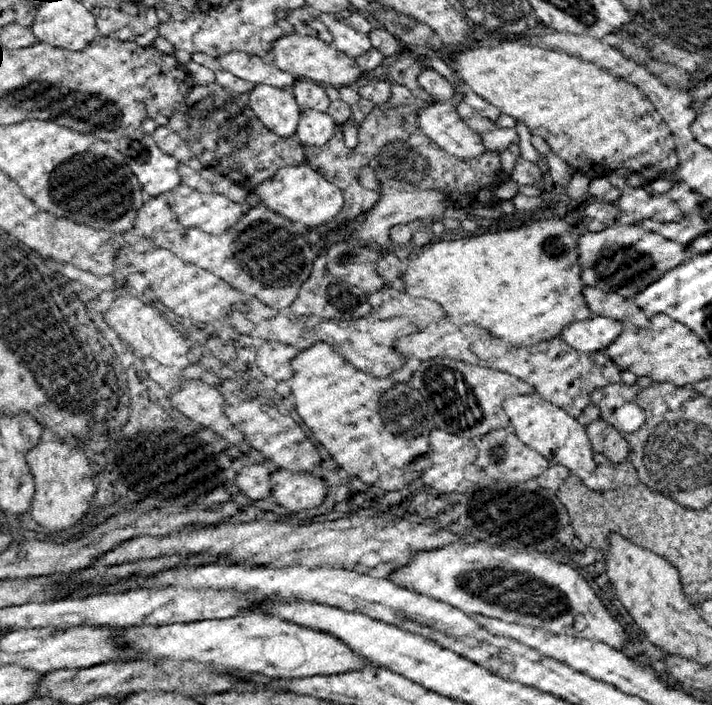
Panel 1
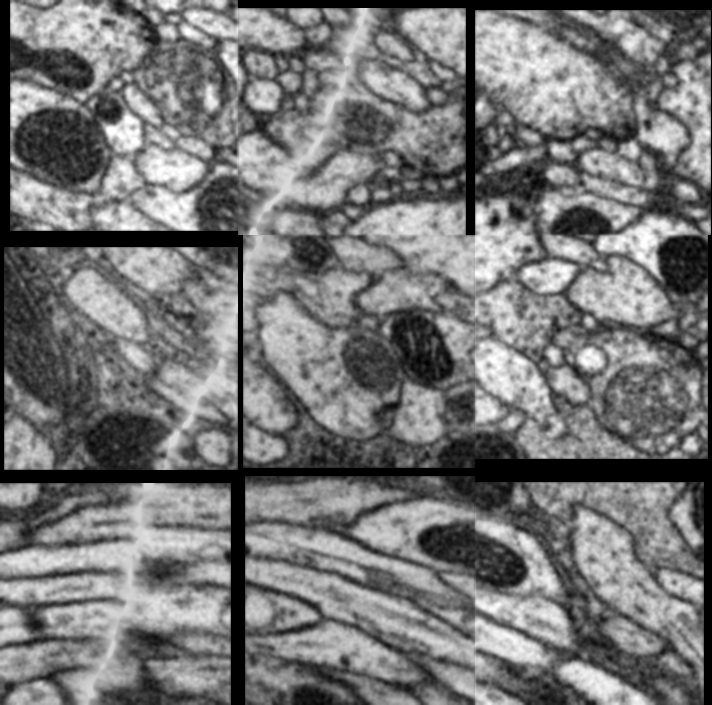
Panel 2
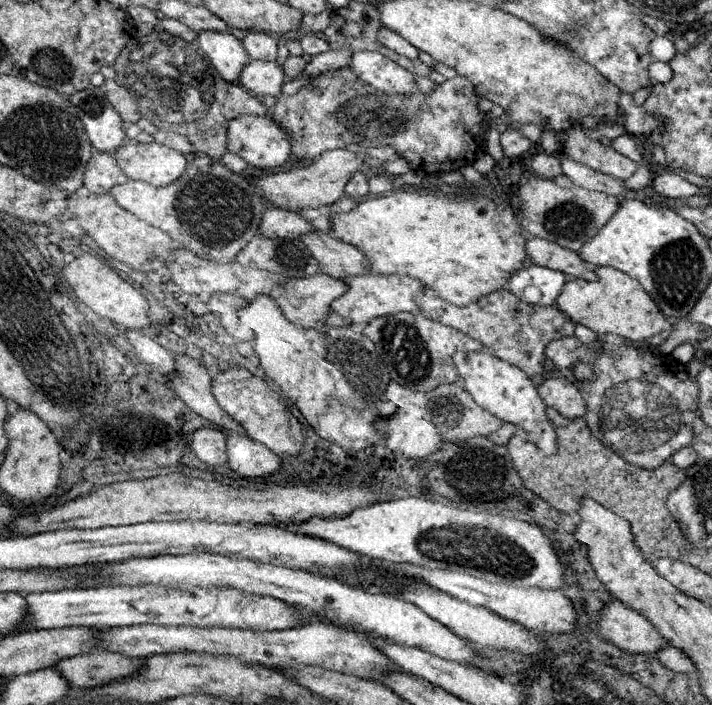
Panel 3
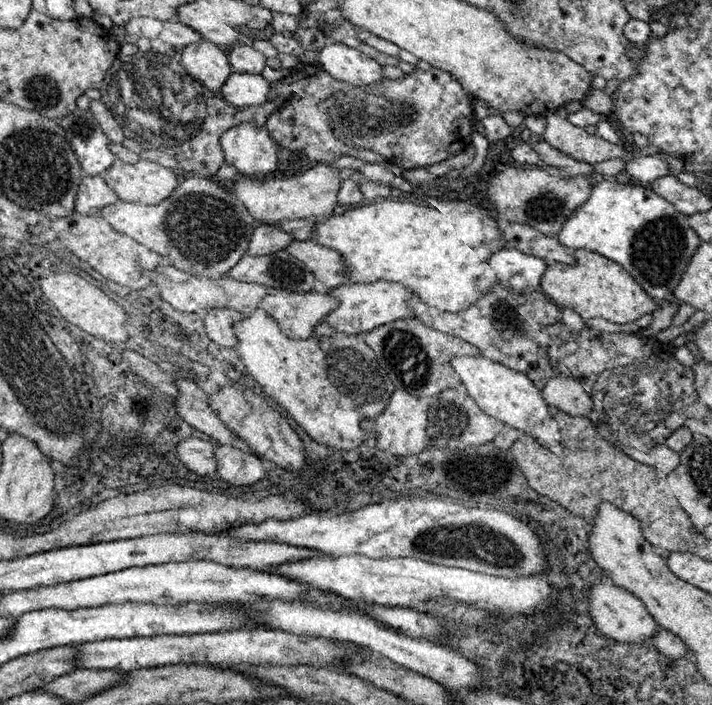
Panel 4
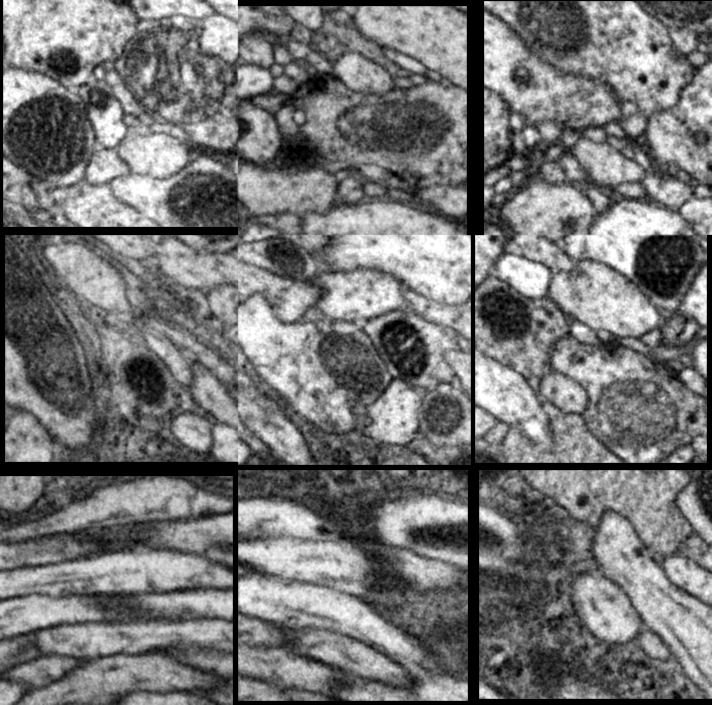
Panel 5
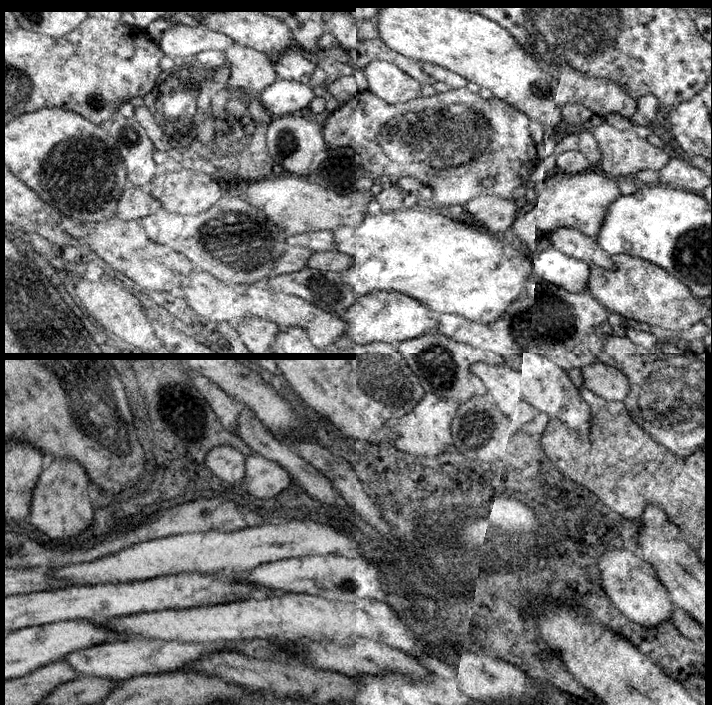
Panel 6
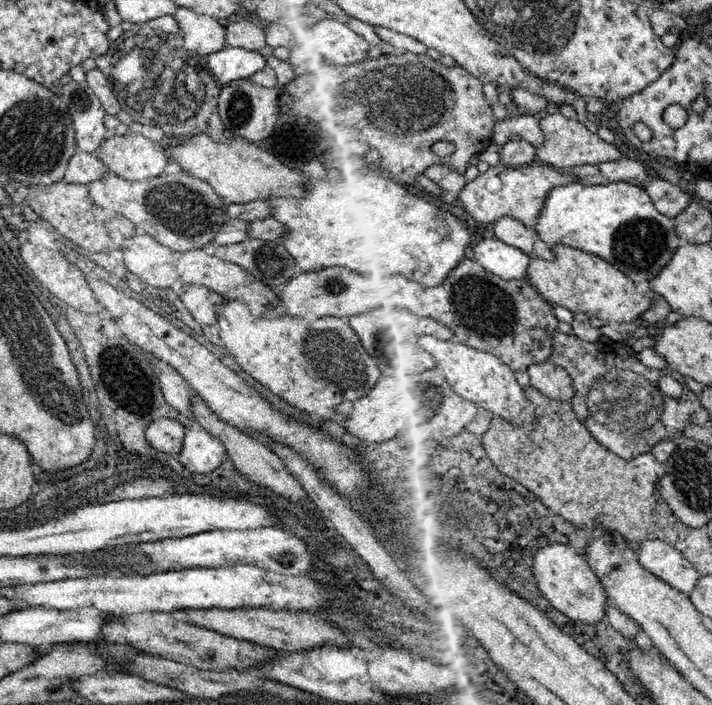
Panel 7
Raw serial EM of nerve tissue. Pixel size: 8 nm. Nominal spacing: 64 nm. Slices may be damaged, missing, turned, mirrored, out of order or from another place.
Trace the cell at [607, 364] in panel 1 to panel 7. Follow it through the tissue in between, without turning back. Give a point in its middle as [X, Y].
[513, 320]

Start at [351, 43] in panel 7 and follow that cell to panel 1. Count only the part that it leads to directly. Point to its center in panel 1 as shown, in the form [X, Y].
[443, 124]

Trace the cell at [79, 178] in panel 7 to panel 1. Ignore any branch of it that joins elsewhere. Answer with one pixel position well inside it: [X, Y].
[157, 218]

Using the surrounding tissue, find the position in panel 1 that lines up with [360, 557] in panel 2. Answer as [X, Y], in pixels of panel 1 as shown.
[388, 597]

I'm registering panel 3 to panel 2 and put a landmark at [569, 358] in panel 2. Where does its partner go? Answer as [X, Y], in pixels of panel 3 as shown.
[564, 370]

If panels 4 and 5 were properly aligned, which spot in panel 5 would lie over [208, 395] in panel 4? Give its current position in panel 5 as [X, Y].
[215, 372]

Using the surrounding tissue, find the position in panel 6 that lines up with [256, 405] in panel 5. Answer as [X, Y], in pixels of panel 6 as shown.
[304, 431]

